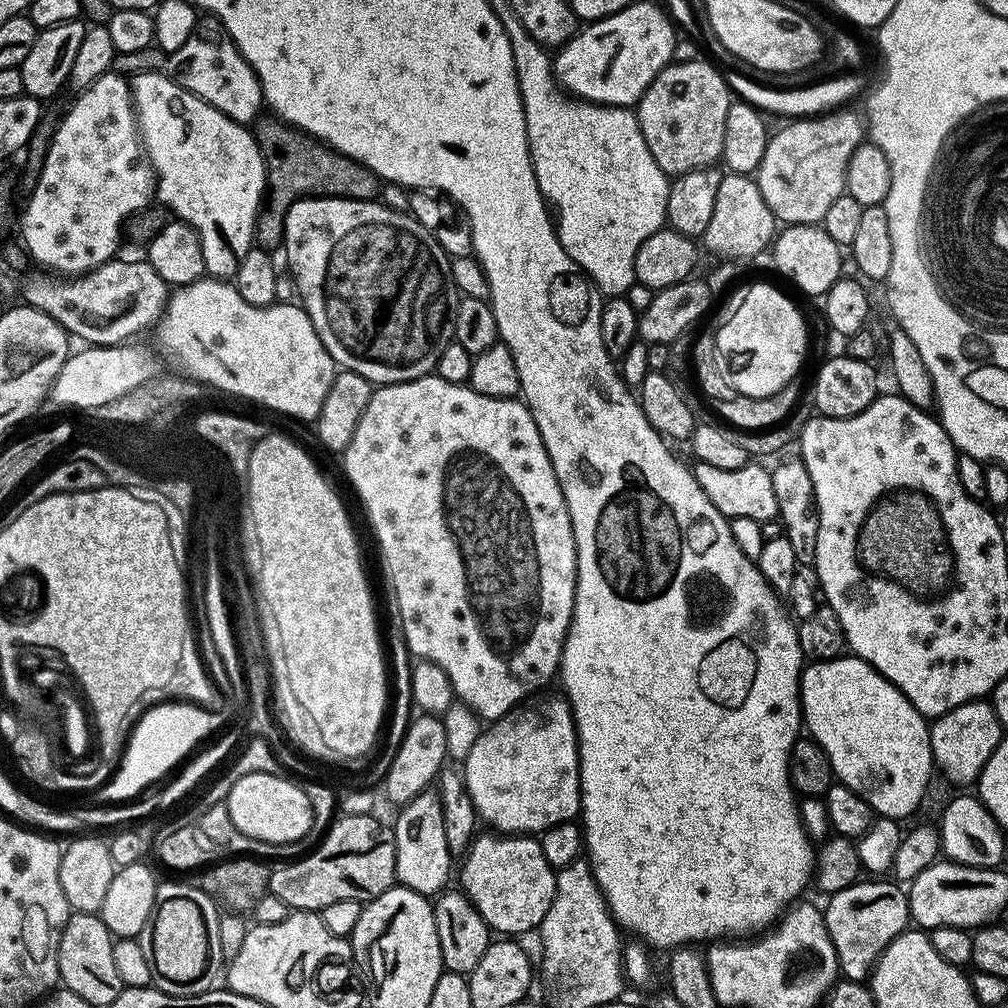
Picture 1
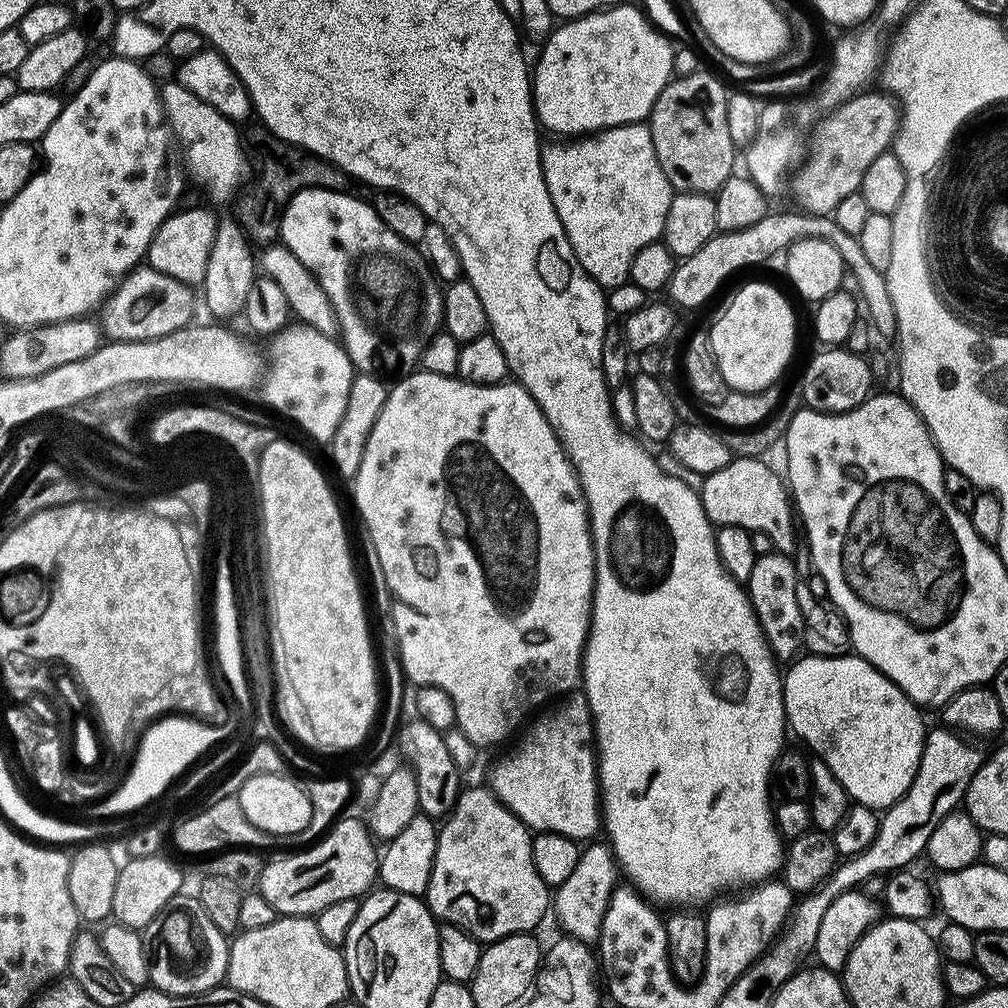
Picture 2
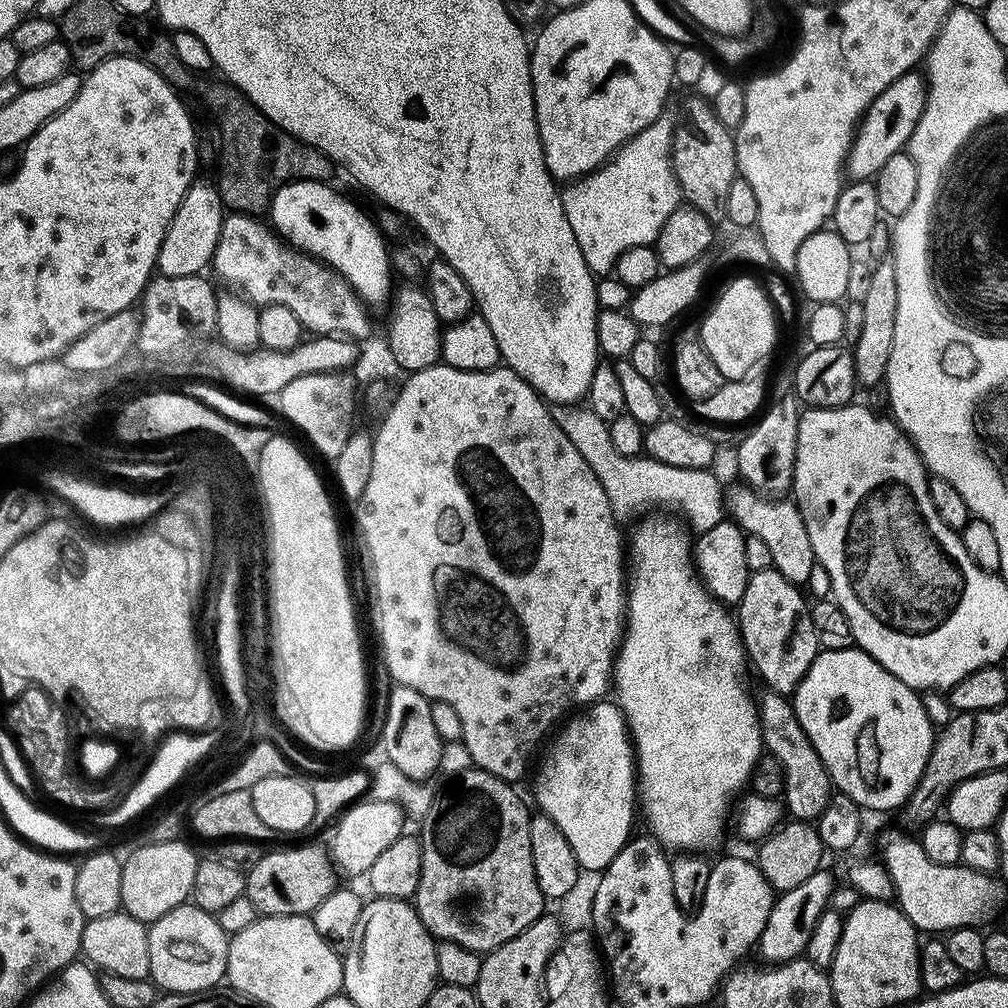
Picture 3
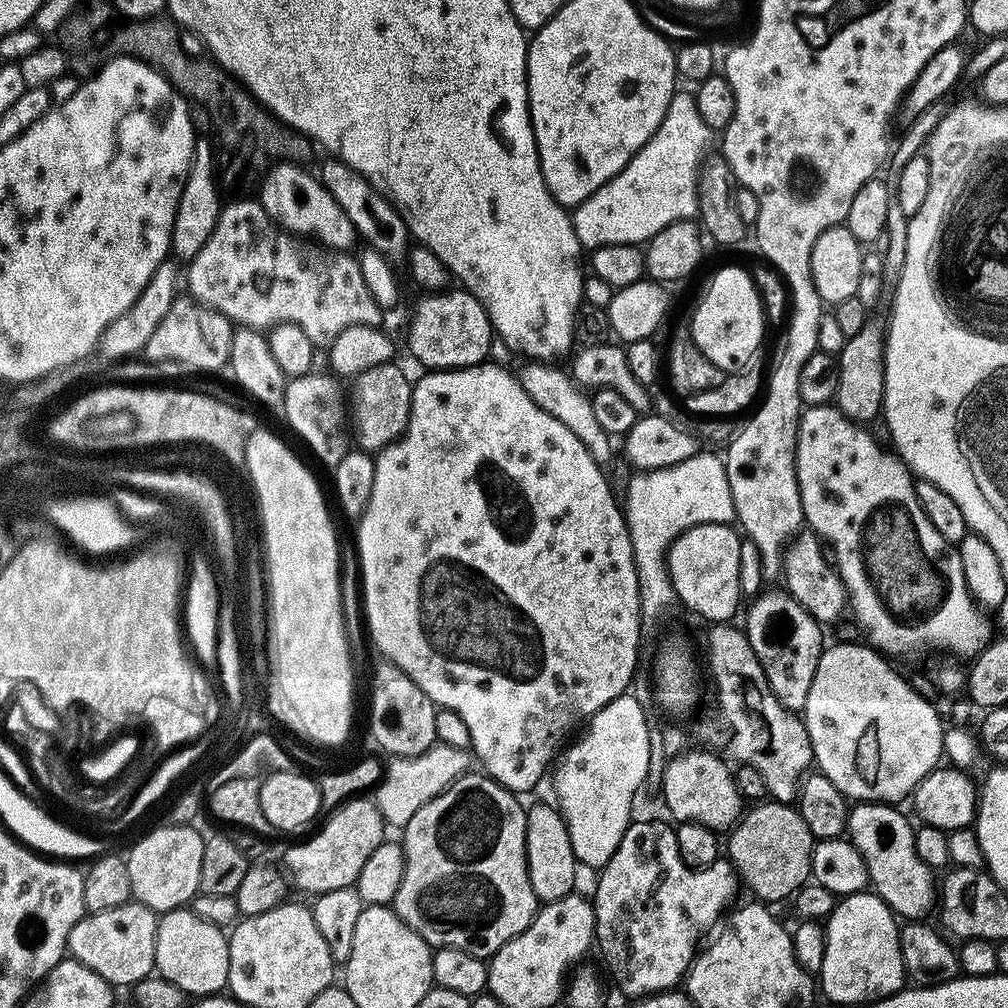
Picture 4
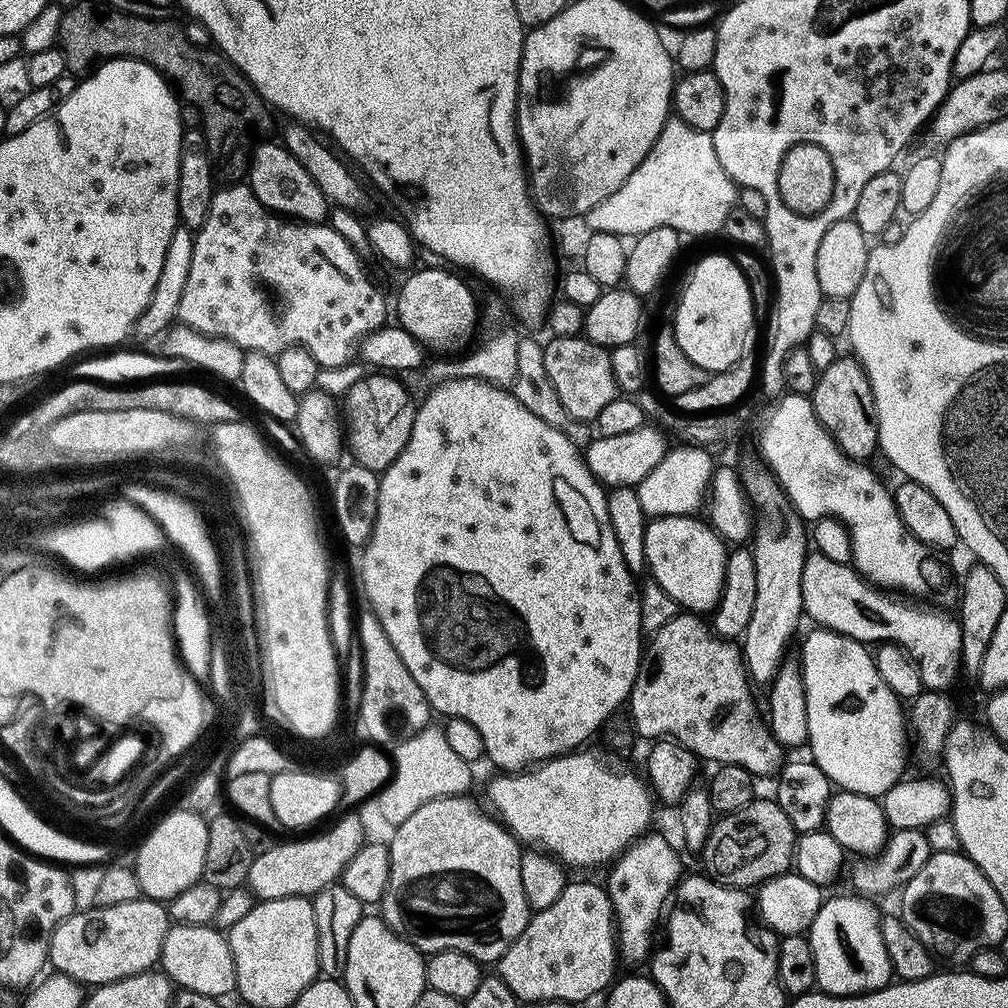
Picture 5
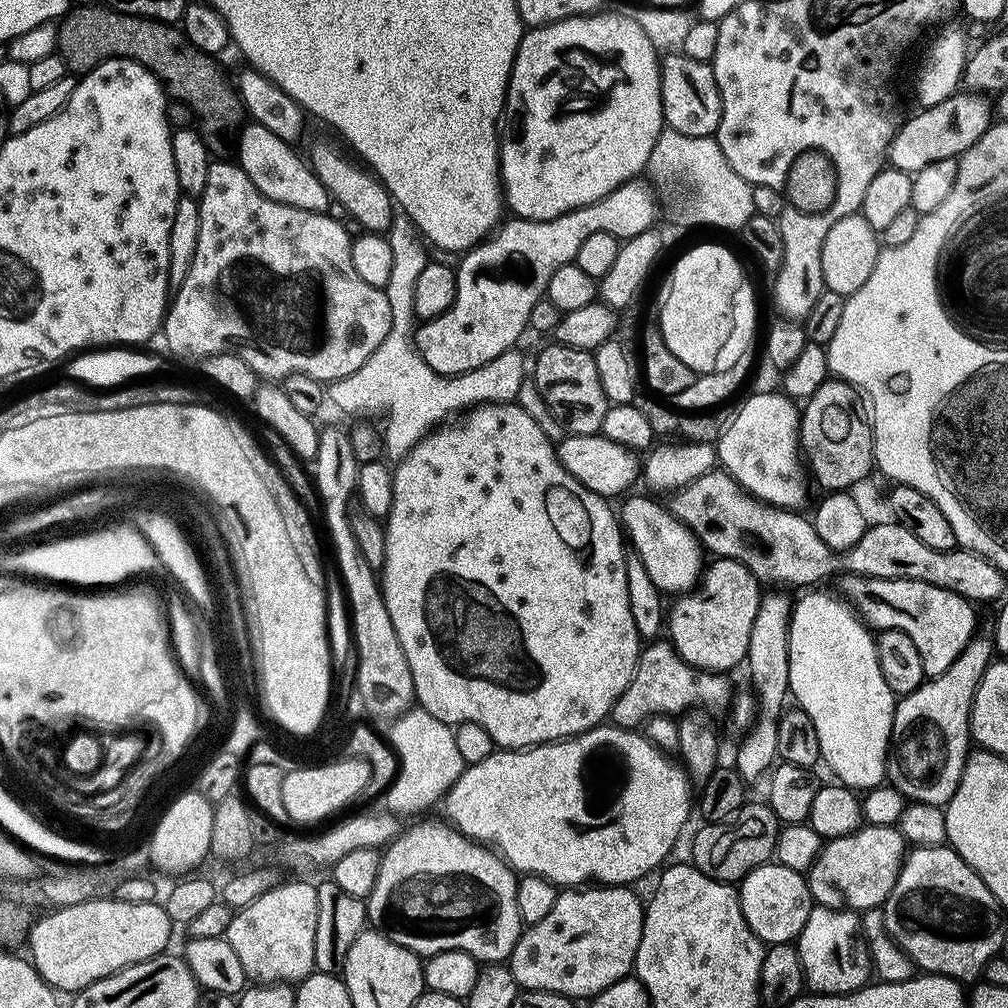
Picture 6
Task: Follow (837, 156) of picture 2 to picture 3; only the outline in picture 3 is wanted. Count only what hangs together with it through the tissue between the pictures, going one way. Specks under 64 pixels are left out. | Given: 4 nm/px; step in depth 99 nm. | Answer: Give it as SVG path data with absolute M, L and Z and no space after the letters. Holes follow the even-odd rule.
M916 70L907 72L892 82L861 117L846 161L846 172L852 180L873 179L894 153L905 149L927 100L927 81L918 73Z

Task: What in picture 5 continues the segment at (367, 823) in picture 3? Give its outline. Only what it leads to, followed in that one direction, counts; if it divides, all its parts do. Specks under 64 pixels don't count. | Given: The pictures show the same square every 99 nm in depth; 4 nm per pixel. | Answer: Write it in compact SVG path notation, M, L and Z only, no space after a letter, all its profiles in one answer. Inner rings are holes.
M344 816L329 832L292 840L289 844L273 843L270 850L255 853L248 871L246 887L257 901L277 900L291 896L313 897L329 884L337 883L344 868L366 842L364 824L356 816Z

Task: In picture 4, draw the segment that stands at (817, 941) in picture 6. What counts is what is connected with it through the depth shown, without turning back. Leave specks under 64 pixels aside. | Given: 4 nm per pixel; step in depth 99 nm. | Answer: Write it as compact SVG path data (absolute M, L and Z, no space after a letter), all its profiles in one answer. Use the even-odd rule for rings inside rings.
M875 891L856 892L837 899L824 924L824 957L818 973L818 988L836 1004L864 1004L893 996L906 987L902 948L898 946L900 924L887 902Z

